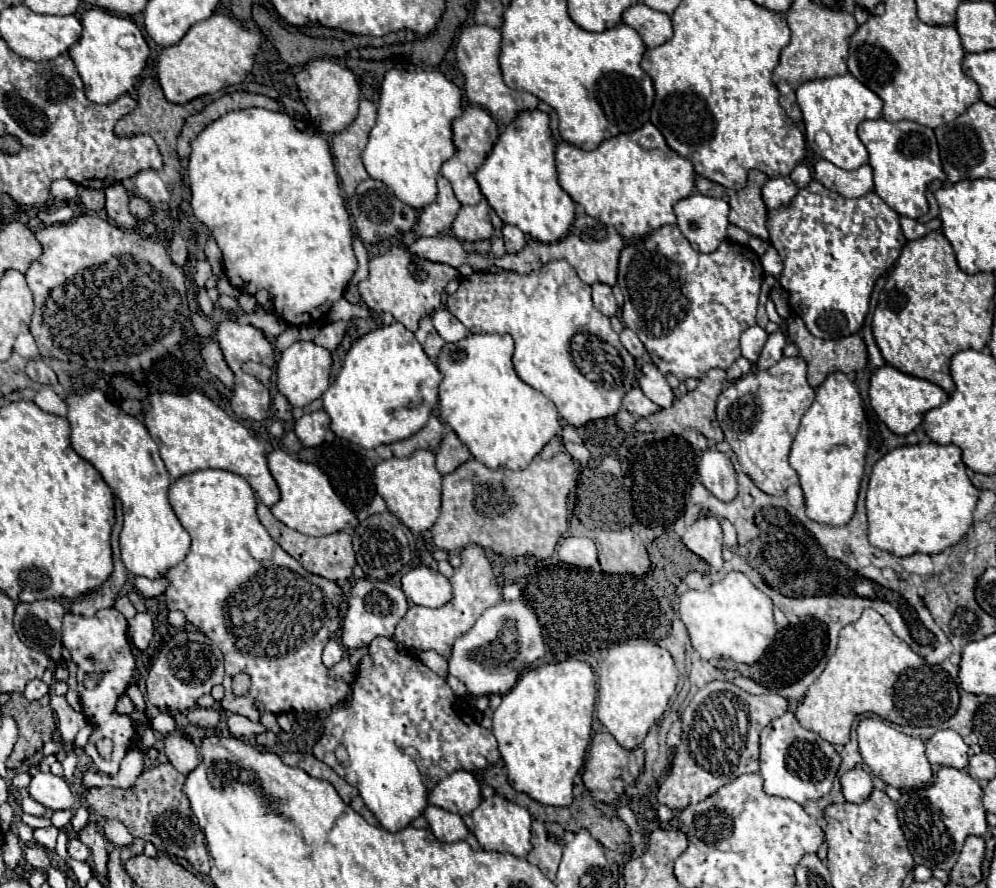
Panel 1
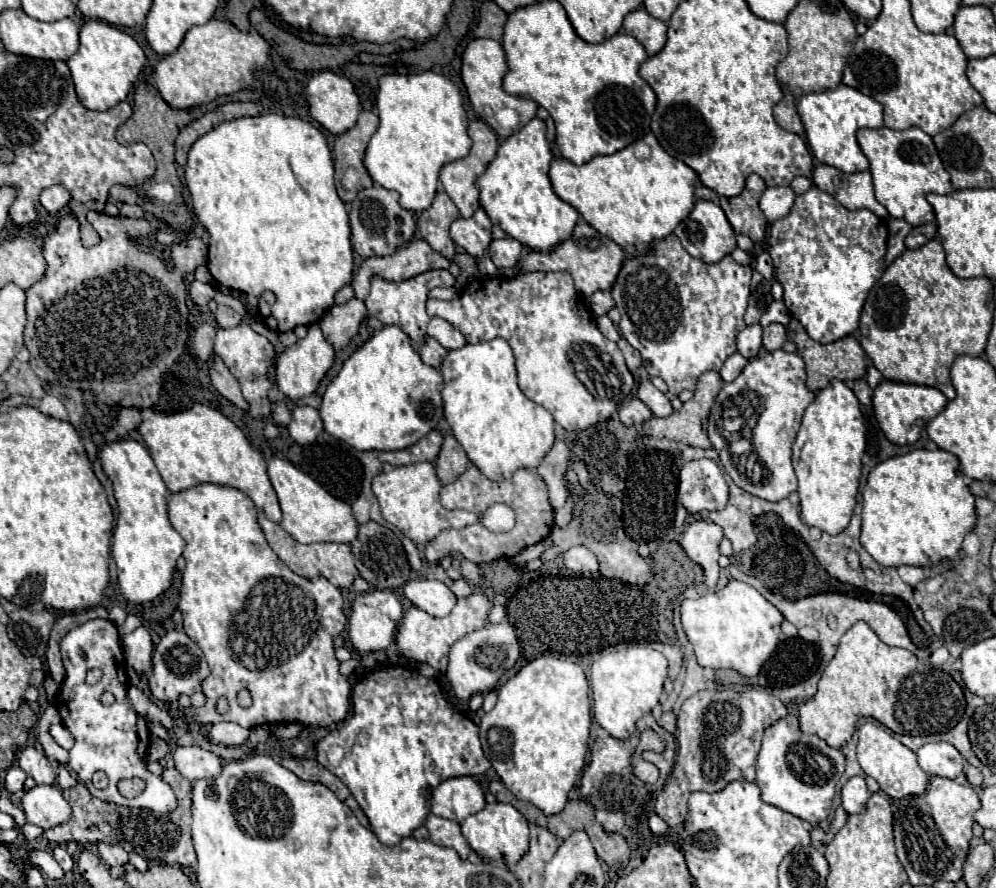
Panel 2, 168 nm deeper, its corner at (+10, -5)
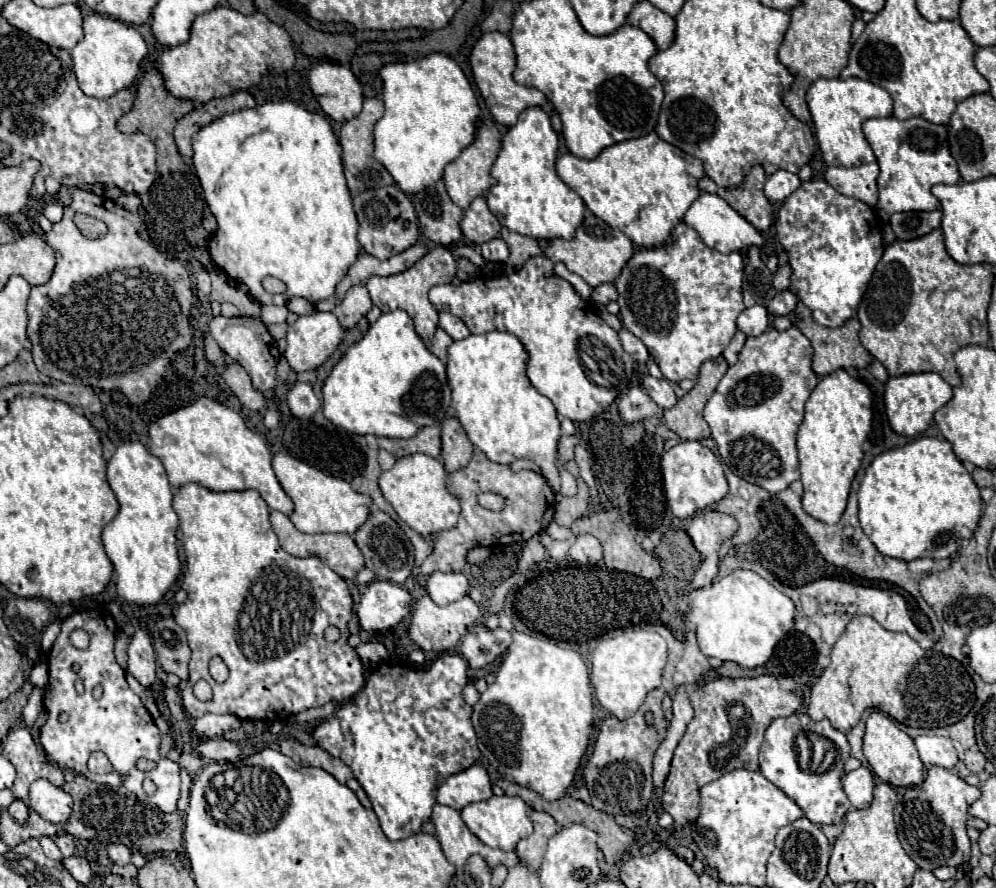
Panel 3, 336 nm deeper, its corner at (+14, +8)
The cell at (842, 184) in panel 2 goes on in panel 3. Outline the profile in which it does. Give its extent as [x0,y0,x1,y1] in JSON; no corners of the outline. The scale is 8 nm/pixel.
[824,164,878,206]

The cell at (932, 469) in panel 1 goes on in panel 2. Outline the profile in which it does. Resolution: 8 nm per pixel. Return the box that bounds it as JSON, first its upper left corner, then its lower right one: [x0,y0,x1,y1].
[860,449,976,567]

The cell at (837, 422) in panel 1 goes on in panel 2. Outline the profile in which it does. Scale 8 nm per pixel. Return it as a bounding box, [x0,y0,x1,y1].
[794,379,866,535]

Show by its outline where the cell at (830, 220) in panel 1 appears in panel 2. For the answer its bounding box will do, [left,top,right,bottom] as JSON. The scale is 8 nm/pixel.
[766,185,886,343]

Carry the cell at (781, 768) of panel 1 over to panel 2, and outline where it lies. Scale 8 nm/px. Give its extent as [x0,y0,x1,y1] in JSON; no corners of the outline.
[756,715,846,825]

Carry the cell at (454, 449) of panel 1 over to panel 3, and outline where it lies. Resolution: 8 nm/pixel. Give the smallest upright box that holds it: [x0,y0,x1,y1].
[442,418,474,472]

